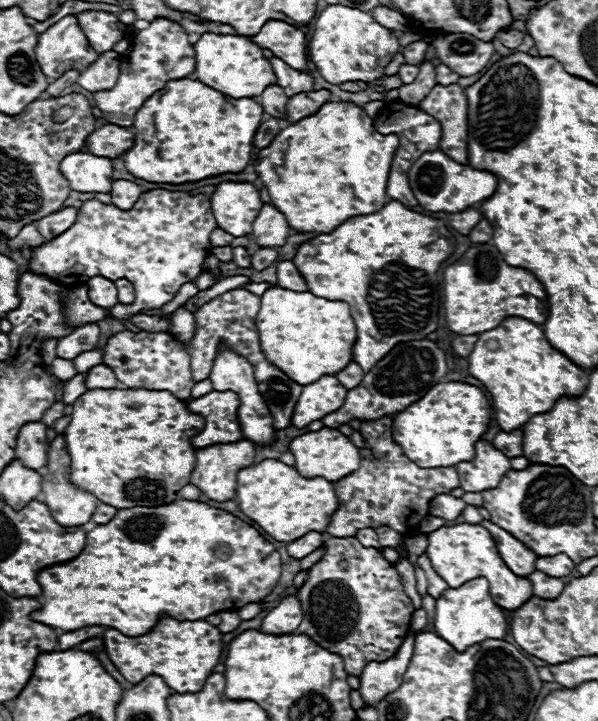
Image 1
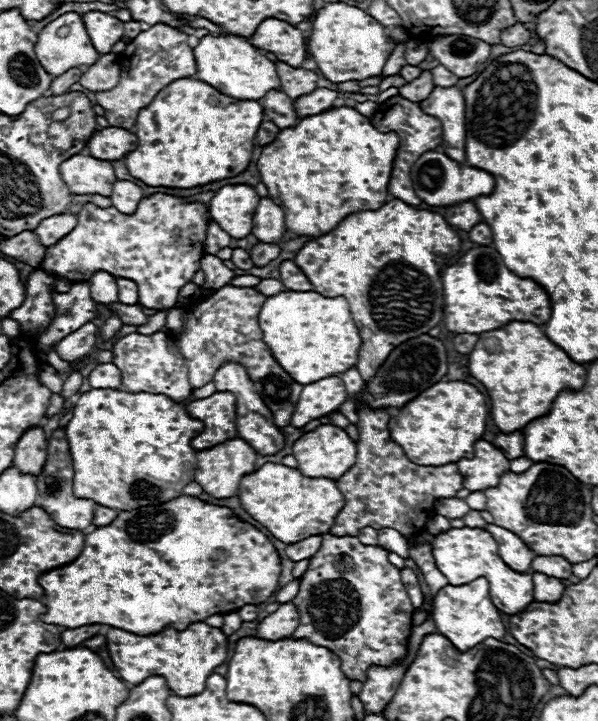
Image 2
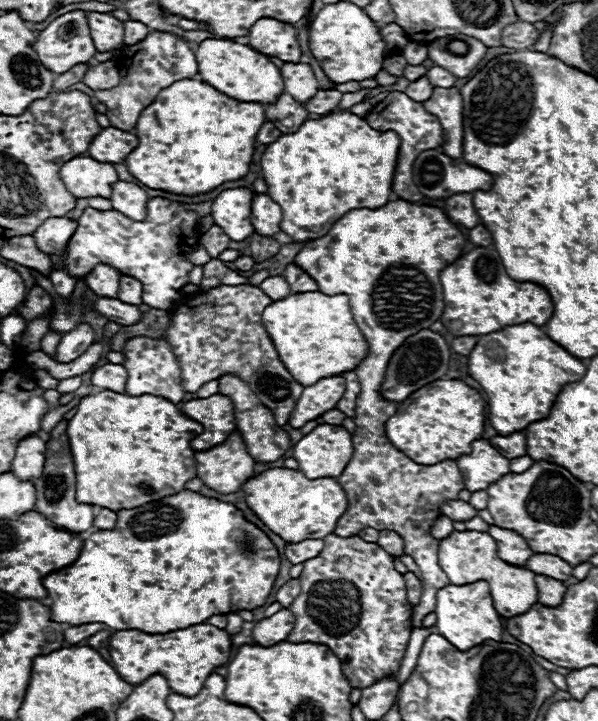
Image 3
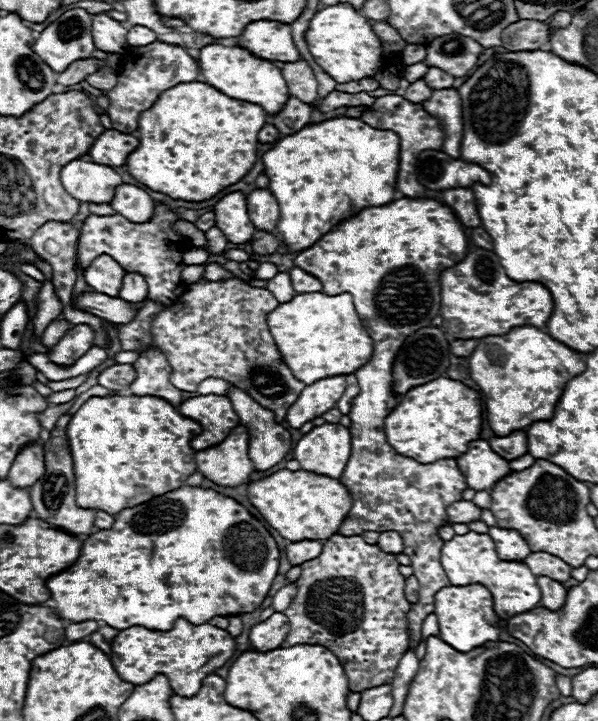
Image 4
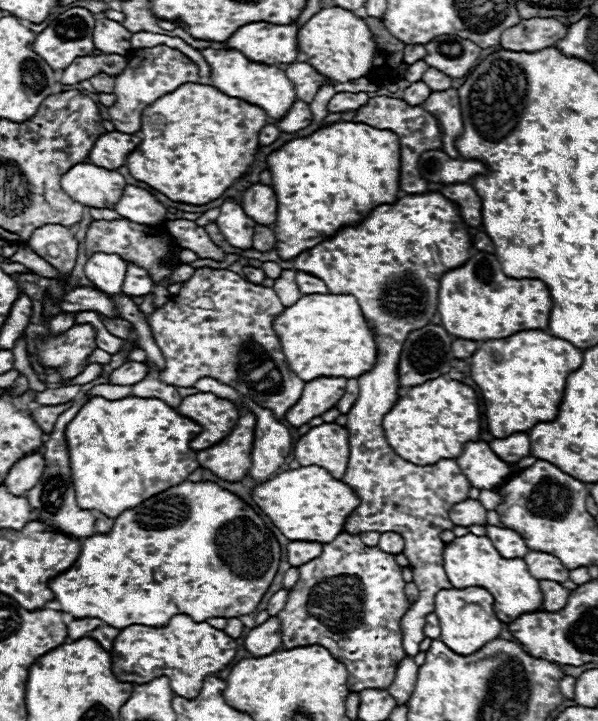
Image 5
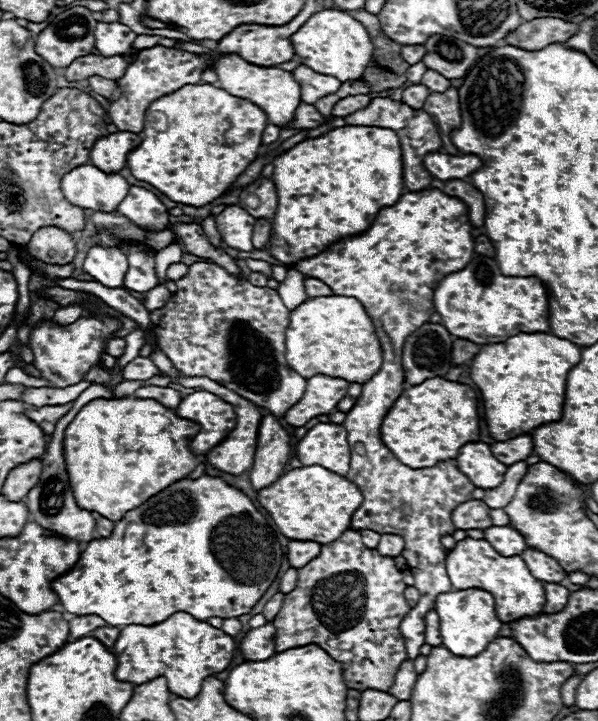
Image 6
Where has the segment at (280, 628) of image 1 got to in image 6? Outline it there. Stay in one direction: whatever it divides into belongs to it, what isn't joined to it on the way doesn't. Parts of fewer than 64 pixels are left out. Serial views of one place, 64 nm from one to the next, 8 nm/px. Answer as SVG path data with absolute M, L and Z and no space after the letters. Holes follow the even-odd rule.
M272 622L260 626L260 628L252 628L244 640L240 642L240 650L246 656L246 660L266 660L276 652L276 644L274 644L274 634L276 628Z

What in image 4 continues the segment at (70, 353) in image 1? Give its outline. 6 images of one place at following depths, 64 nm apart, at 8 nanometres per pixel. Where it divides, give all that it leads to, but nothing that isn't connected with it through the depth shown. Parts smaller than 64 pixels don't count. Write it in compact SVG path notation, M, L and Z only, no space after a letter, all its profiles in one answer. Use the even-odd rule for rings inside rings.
M80 324L72 326L48 354L54 364L70 366L80 356L84 356L92 346L94 346L94 330L86 324Z

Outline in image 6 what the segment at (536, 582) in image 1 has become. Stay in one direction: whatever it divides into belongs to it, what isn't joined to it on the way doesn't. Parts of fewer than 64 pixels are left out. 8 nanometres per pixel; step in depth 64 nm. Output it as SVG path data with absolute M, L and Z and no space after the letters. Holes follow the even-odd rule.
M544 582L544 594L546 594L544 612L546 614L554 614L554 612L560 612L566 606L570 592L564 586L560 586L560 584Z

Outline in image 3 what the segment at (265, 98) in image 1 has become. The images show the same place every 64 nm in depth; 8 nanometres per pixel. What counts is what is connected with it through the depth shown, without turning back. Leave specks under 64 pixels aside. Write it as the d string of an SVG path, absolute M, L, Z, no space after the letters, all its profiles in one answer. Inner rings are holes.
M288 94L278 96L274 104L264 104L264 112L266 112L266 120L272 120L272 124L276 124L276 128L284 134L296 132L300 124L308 118L304 106Z

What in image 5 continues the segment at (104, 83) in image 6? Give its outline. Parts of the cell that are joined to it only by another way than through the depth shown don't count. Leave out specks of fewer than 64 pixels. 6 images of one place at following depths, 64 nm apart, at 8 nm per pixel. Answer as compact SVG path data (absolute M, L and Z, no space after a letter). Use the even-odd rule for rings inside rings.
M96 74L92 78L88 78L90 84L96 88L96 92L106 92L110 94L114 90L114 84L116 84L116 78L114 76L108 76L108 74Z

